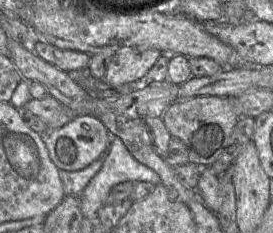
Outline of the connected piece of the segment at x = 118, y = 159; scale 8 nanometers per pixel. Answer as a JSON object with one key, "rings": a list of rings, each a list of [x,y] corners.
{"rings":[[[111,136],[101,169],[78,196],[83,216],[97,217],[99,209],[107,203],[111,188],[125,181],[143,181],[157,185],[160,184],[160,177],[136,160],[119,137]]]}

